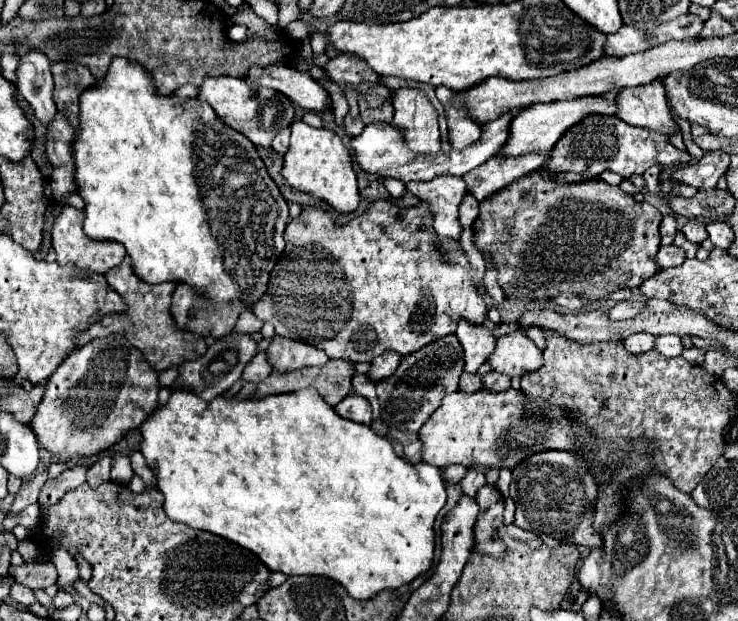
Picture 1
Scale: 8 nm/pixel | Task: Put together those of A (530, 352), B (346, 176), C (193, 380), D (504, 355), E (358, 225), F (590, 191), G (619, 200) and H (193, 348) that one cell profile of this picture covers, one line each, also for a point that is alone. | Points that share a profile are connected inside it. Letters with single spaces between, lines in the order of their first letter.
A D
B
C
E
F G
H

